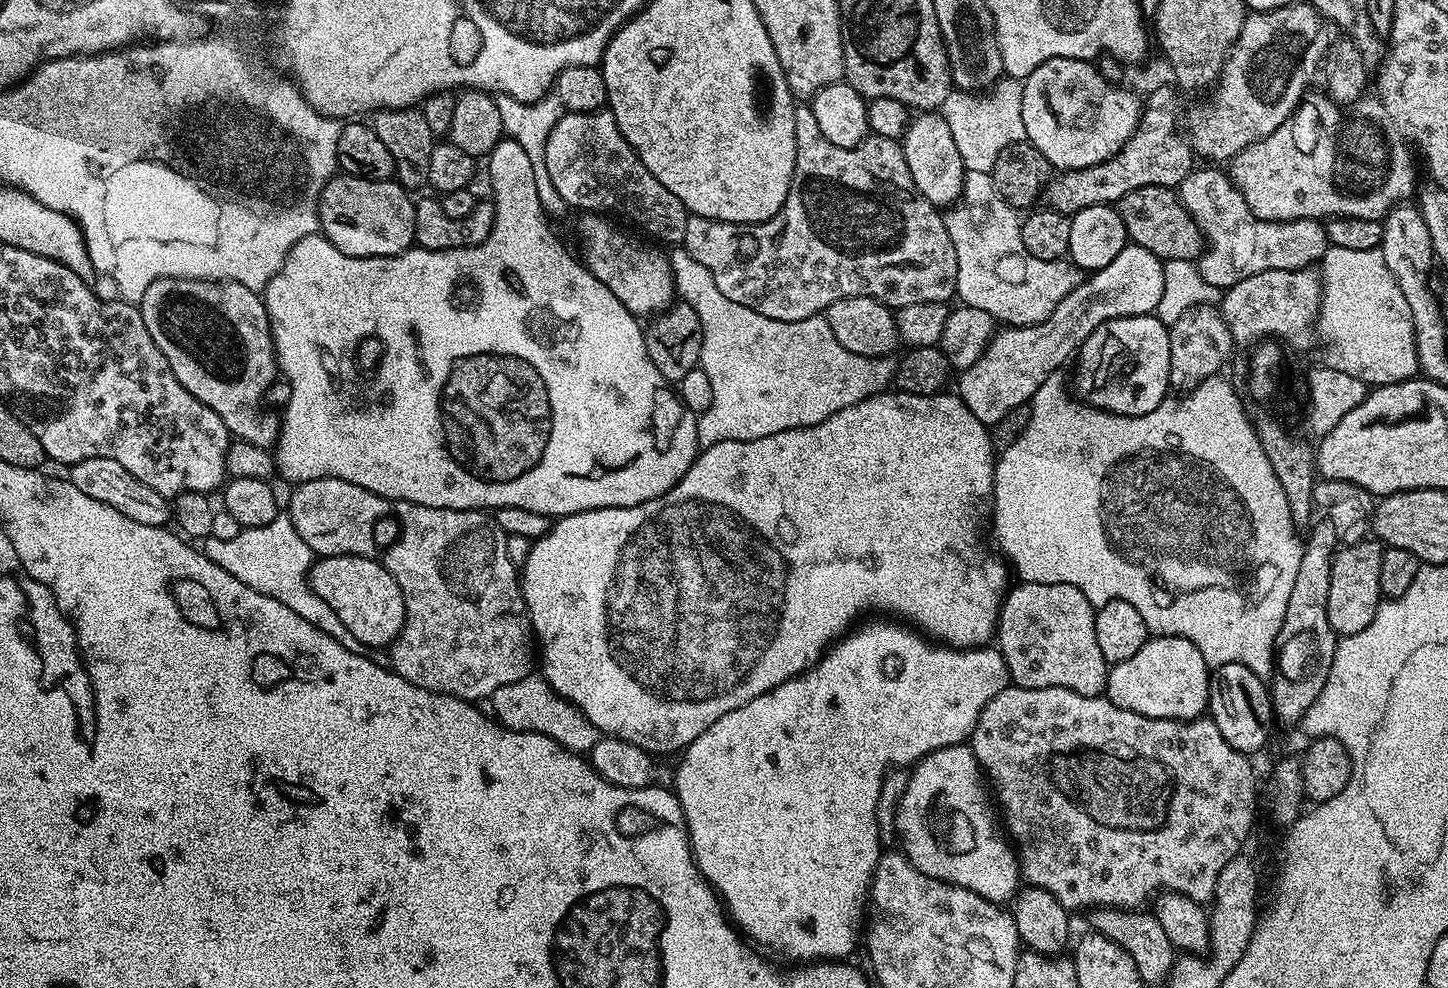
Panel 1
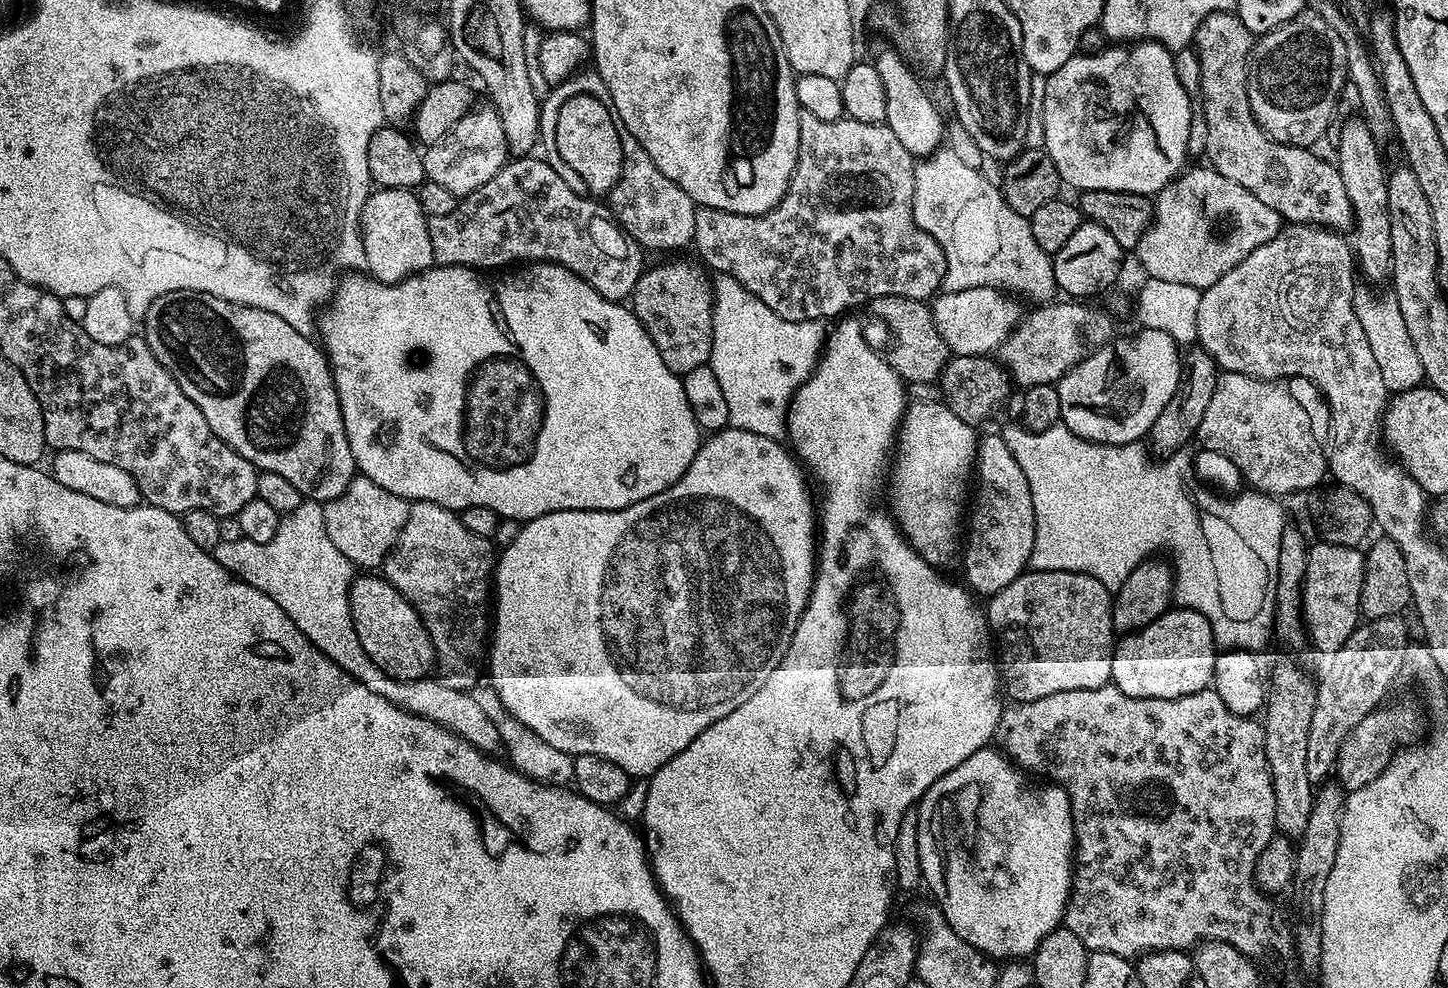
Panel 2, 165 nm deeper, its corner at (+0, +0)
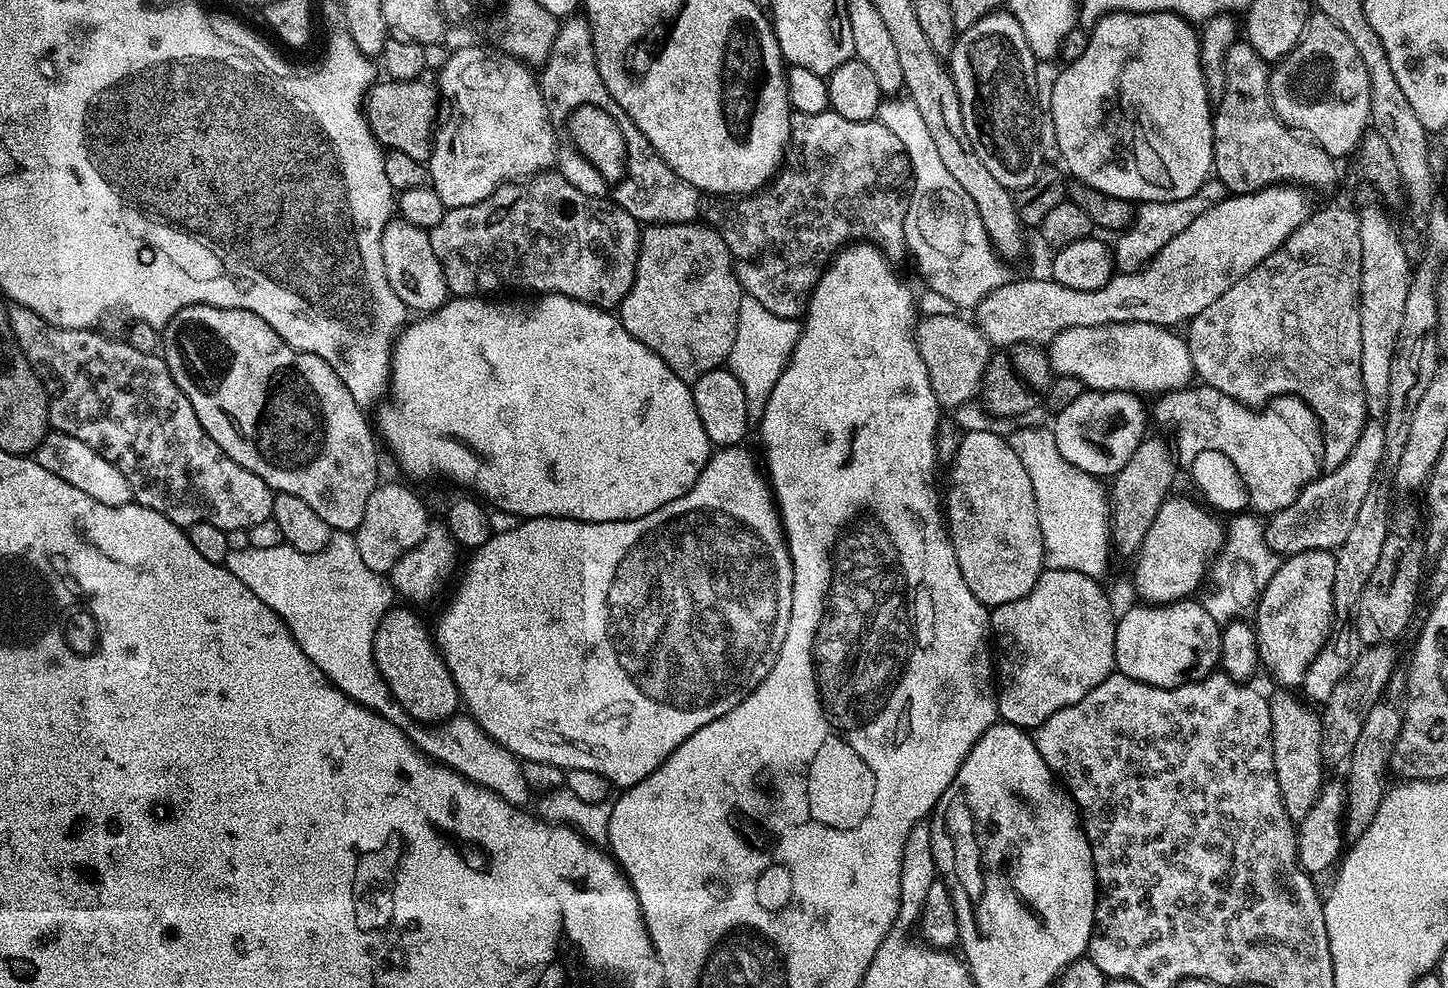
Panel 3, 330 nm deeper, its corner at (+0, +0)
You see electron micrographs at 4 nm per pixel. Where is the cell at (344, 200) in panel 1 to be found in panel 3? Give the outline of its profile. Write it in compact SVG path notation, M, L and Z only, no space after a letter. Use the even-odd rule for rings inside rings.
M399 218L389 220L382 234L382 262L386 266L386 278L390 278L394 294L398 294L404 305L416 314L436 312L450 299L448 283L434 255L434 246L430 246L428 234L429 229Z

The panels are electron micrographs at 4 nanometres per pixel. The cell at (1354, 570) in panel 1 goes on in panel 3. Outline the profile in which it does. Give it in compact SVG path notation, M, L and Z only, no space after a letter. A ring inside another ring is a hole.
M1310 551L1299 552L1293 556L1281 559L1276 565L1274 578L1266 586L1266 590L1260 593L1258 603L1255 605L1256 620L1254 627L1256 629L1256 645L1263 671L1268 671L1278 683L1281 689L1294 690L1299 689L1303 682L1307 668L1323 644L1328 640L1333 627L1334 610L1334 568L1335 555L1332 552Z

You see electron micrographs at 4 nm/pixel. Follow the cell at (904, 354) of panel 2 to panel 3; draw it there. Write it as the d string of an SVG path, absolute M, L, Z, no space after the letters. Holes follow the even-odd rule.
M960 314L952 316L939 315L938 317L925 316L916 327L916 345L922 354L922 362L926 362L926 370L930 374L930 386L934 390L936 400L941 409L953 410L960 404L975 401L981 391L985 376L989 371L989 361L994 355L993 345L989 344L988 337L975 323L963 320Z

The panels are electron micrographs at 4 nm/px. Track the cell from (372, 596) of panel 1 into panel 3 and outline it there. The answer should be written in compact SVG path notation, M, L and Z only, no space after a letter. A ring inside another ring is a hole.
M399 606L388 609L374 638L374 658L392 697L419 724L440 726L457 715L462 704L460 691L434 643L429 625L427 628L410 609Z

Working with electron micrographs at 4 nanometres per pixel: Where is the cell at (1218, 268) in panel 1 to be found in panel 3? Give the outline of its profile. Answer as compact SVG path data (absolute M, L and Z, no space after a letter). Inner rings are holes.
M1209 178L1197 192L1190 194L1190 198L1178 198L1174 202L1143 201L1135 209L1132 224L1115 237L1115 271L1117 273L1137 272L1158 254L1158 250L1162 250L1162 246L1166 246L1166 242L1170 242L1170 238L1182 234L1182 230L1186 230L1190 226L1190 222L1194 222L1194 218L1198 218L1198 214L1206 214L1206 210L1210 210L1210 206L1222 202L1225 195L1224 183L1215 178Z

